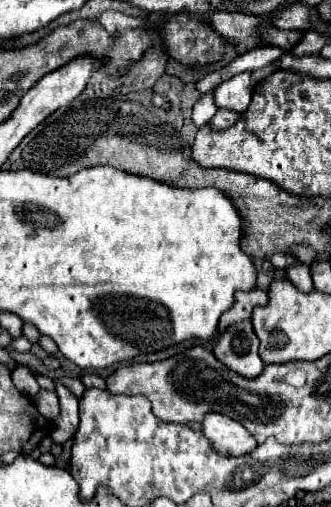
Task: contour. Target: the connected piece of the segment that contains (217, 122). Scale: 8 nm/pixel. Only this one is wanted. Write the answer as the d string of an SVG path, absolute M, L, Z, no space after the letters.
M220 108L220 110L212 116L212 120L210 120L208 124L212 126L212 130L226 130L226 128L230 128L232 124L236 124L238 120L240 120L240 114L238 114L238 112Z

